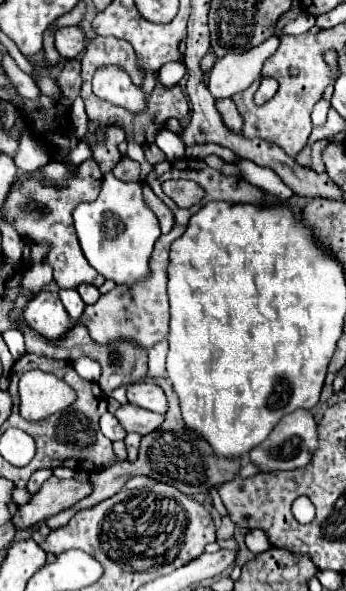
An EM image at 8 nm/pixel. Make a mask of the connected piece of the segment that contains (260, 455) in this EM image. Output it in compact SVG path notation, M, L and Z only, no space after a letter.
M296 411L290 413L280 421L280 425L272 431L272 435L264 441L264 445L256 447L250 453L250 461L256 463L262 471L274 471L274 469L298 469L308 465L312 461L312 453L318 445L318 423L310 411Z

